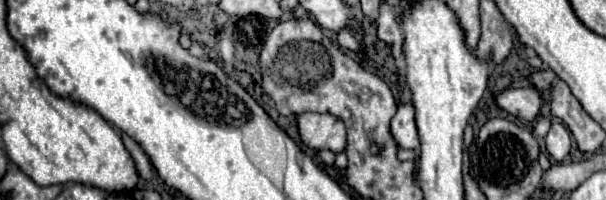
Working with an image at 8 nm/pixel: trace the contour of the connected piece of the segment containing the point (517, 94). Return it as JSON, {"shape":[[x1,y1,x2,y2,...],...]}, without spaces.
{"shape":[[538,88,504,90,502,94,496,96,498,106,502,106,508,114,526,122,534,122,534,118,538,118,544,102,546,100]]}

